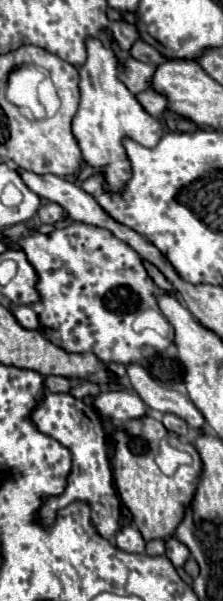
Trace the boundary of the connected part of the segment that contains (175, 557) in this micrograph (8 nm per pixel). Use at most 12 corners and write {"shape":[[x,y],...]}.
{"shape":[[174,536],[166,538],[166,556],[176,568],[184,566],[190,552]]}

